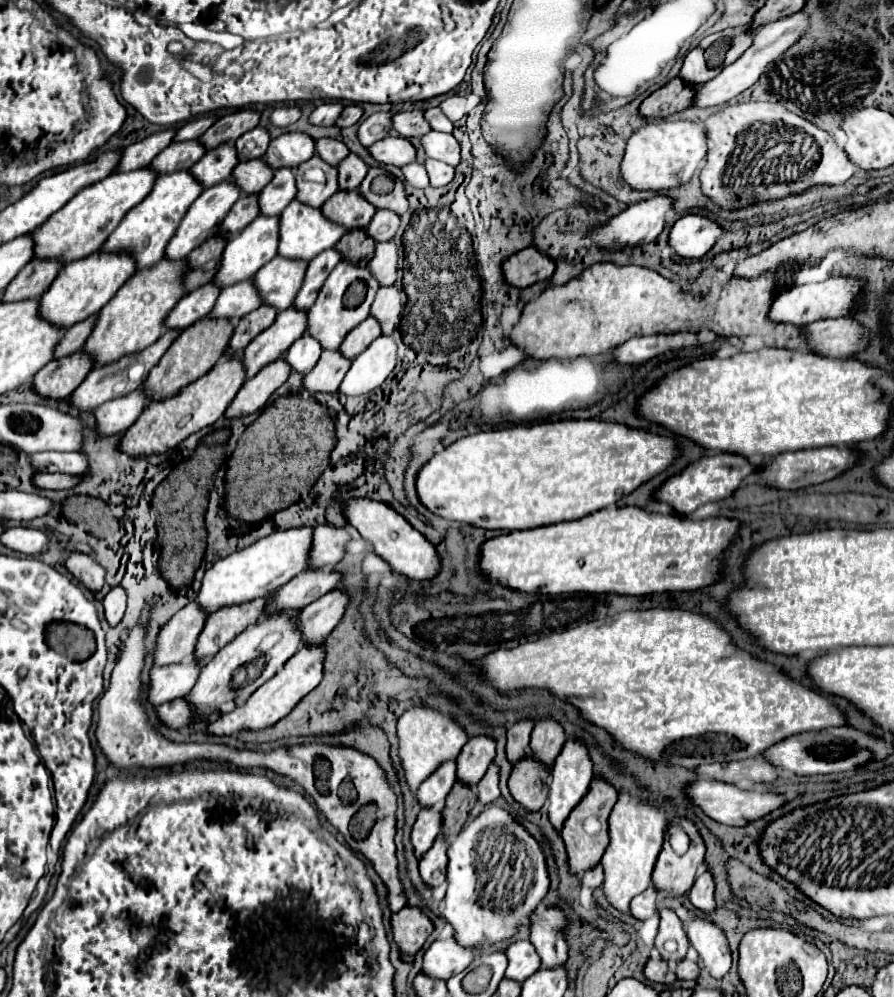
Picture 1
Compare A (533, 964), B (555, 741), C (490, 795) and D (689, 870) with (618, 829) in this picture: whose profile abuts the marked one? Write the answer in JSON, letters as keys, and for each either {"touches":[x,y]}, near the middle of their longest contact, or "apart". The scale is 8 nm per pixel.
{"A":"apart","B":"apart","C":"apart","D":{"touches":[654,864]}}

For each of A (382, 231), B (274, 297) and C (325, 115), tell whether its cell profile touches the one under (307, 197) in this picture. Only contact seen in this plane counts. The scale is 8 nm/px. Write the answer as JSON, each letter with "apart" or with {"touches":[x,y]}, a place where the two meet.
{"A":"apart","B":"apart","C":"apart"}

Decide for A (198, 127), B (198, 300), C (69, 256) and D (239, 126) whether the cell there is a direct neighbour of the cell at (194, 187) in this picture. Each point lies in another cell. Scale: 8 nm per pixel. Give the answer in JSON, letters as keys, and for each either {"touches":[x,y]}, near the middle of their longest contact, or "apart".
{"A":"apart","B":"apart","C":{"touches":[127,212]},"D":"apart"}

